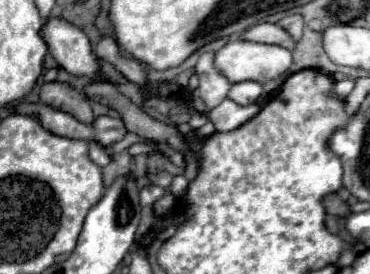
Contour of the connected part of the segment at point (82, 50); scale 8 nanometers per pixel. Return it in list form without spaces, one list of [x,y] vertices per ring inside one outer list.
[[[60,16],[48,18],[40,30],[50,54],[54,60],[70,74],[94,78],[98,72],[96,56],[92,54],[90,42],[86,34],[72,26],[70,22],[62,20]]]

